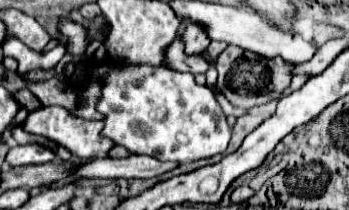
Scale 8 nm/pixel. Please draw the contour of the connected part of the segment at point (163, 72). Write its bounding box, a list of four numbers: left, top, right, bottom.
[97,65,231,163]

